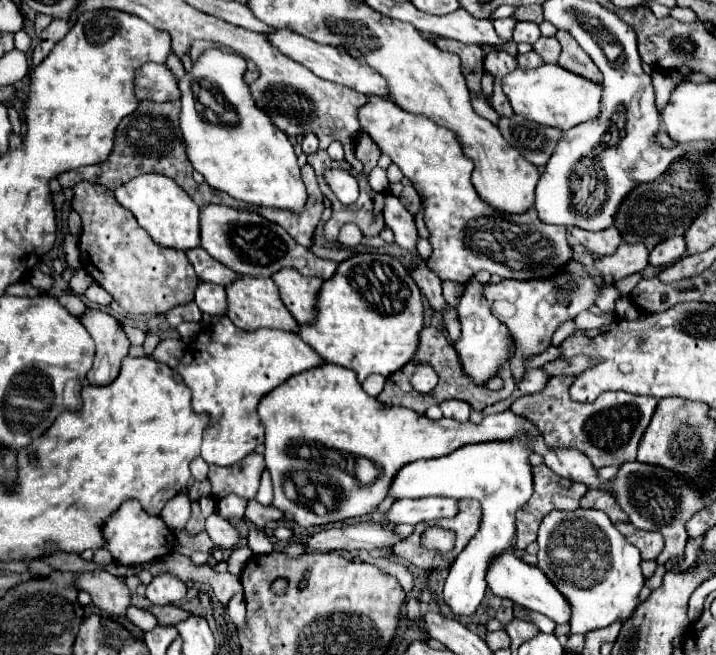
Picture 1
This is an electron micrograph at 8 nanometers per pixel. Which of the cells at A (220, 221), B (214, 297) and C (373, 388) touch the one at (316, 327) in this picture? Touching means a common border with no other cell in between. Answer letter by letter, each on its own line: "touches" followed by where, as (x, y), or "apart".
A: touches (332, 274)
B: apart
C: touches (374, 373)

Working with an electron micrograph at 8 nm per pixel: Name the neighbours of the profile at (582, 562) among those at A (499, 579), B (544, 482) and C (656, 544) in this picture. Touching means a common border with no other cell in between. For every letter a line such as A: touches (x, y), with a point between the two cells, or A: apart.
A: touches (557, 590)
B: touches (549, 513)
C: touches (628, 540)

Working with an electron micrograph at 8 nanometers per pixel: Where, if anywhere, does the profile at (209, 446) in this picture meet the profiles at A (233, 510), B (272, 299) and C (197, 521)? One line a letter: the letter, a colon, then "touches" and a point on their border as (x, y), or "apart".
A: apart
B: touches (257, 327)
C: apart

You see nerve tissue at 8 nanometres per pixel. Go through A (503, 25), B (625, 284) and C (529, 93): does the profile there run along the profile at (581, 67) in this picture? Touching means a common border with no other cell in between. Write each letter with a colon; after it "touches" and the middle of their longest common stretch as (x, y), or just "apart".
A: apart
B: apart
C: touches (577, 73)

